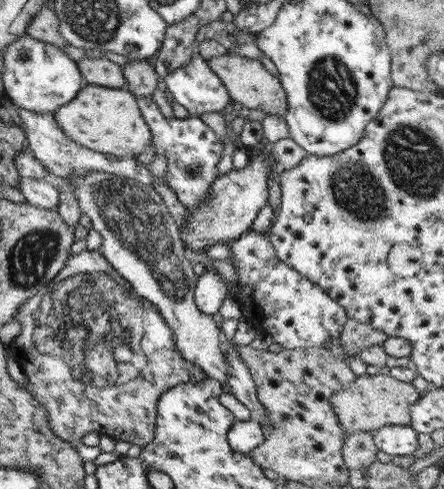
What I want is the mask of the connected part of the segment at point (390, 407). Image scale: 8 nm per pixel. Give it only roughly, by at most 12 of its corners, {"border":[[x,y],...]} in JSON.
{"border":[[380,370],[334,392],[343,438],[407,426],[419,397]]}

